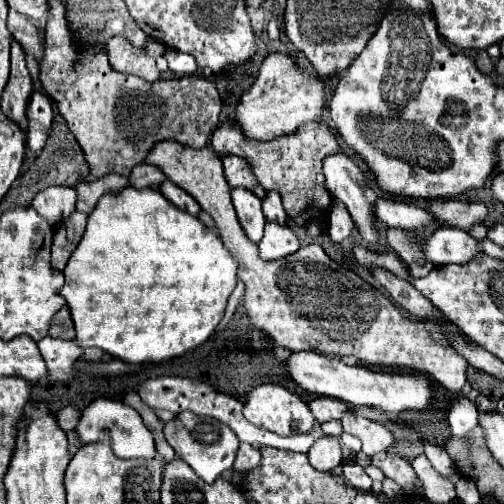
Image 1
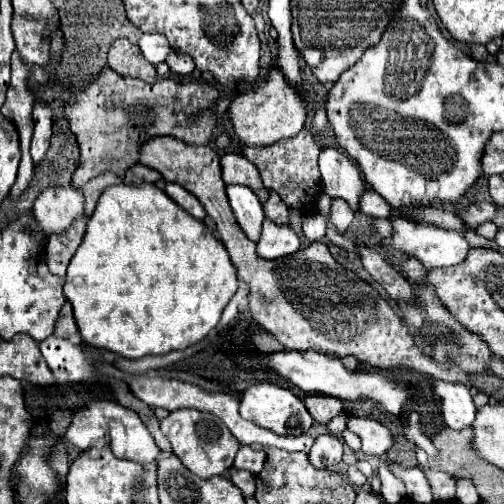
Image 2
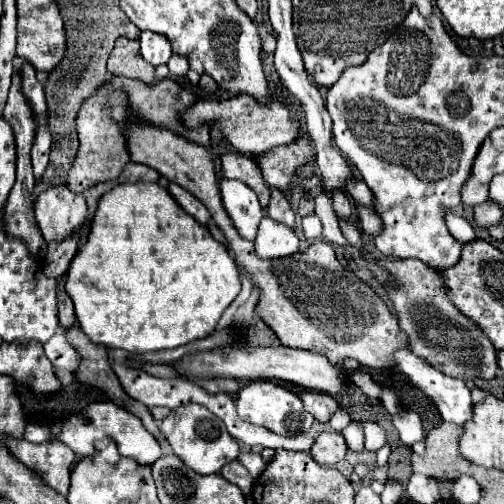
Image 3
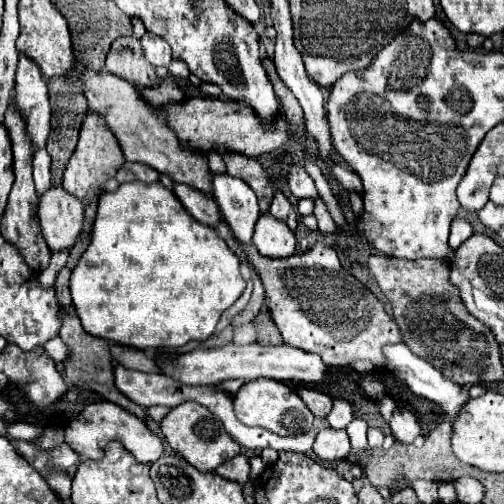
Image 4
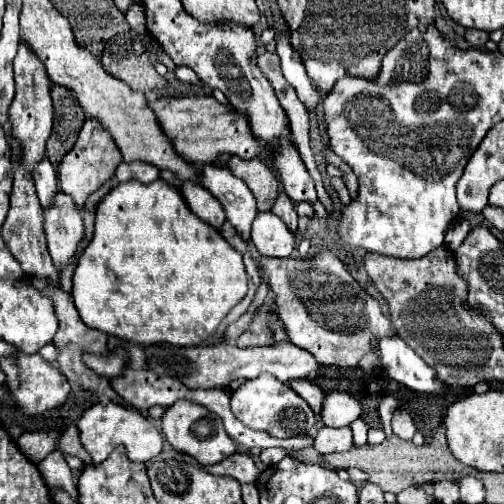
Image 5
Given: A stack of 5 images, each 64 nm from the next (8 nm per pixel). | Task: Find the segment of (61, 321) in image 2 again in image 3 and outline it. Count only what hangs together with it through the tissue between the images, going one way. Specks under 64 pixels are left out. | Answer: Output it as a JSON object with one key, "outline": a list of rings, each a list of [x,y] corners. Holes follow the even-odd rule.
{"outline":[[[62,274],[62,276],[58,278],[58,282],[60,282],[60,290],[58,290],[60,324],[62,324],[64,328],[68,328],[68,326],[72,326],[72,324],[76,322],[76,318],[74,318],[74,306],[72,306],[72,300],[70,300],[70,296],[68,296],[68,294],[66,294],[66,290],[64,290],[64,284],[66,284],[66,274]]]}

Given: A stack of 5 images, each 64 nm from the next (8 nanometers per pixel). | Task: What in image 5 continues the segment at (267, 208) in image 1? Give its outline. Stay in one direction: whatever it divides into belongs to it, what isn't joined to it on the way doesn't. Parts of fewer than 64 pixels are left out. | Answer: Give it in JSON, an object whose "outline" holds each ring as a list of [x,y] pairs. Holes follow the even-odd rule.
{"outline":[[[280,192],[280,196],[278,196],[272,212],[274,212],[278,218],[282,218],[282,222],[284,222],[292,232],[296,230],[296,226],[298,226],[298,214],[296,214],[296,208],[294,208],[292,200],[290,200],[284,192]]]}

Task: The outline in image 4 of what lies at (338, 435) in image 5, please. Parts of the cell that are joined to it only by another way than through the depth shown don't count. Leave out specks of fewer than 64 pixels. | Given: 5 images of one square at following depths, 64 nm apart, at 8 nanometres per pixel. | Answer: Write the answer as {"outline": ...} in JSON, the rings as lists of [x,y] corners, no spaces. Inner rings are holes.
{"outline":[[[334,428],[320,430],[314,442],[314,452],[318,458],[328,462],[346,458],[350,452],[350,440],[346,430],[334,430]]]}

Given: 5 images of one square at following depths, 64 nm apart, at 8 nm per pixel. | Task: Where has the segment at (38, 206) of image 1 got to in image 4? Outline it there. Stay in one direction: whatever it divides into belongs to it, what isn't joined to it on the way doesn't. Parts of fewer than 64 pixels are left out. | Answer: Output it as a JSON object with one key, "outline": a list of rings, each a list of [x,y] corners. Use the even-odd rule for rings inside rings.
{"outline":[[[60,186],[50,188],[40,196],[38,218],[48,248],[52,252],[68,250],[76,244],[76,238],[82,232],[84,202],[76,200]]]}

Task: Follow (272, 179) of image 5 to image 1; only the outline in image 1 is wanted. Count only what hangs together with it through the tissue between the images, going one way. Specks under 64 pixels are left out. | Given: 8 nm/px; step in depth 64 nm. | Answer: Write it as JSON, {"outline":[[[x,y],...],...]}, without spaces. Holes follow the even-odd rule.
{"outline":[[[224,156],[222,158],[224,162],[224,176],[226,176],[226,182],[234,188],[234,186],[242,186],[242,188],[248,188],[250,192],[254,192],[258,198],[264,198],[266,196],[266,190],[260,186],[260,182],[256,180],[254,172],[252,172],[252,166],[240,158],[240,156]]]}

